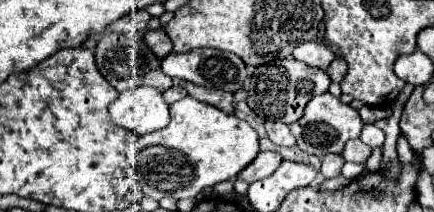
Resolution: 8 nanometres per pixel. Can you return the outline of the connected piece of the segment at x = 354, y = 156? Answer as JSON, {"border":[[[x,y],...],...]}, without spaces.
{"border":[[[349,140],[349,144],[345,144],[343,150],[343,158],[347,162],[355,162],[355,164],[365,164],[371,156],[371,148],[367,144],[363,144],[361,140]]]}

